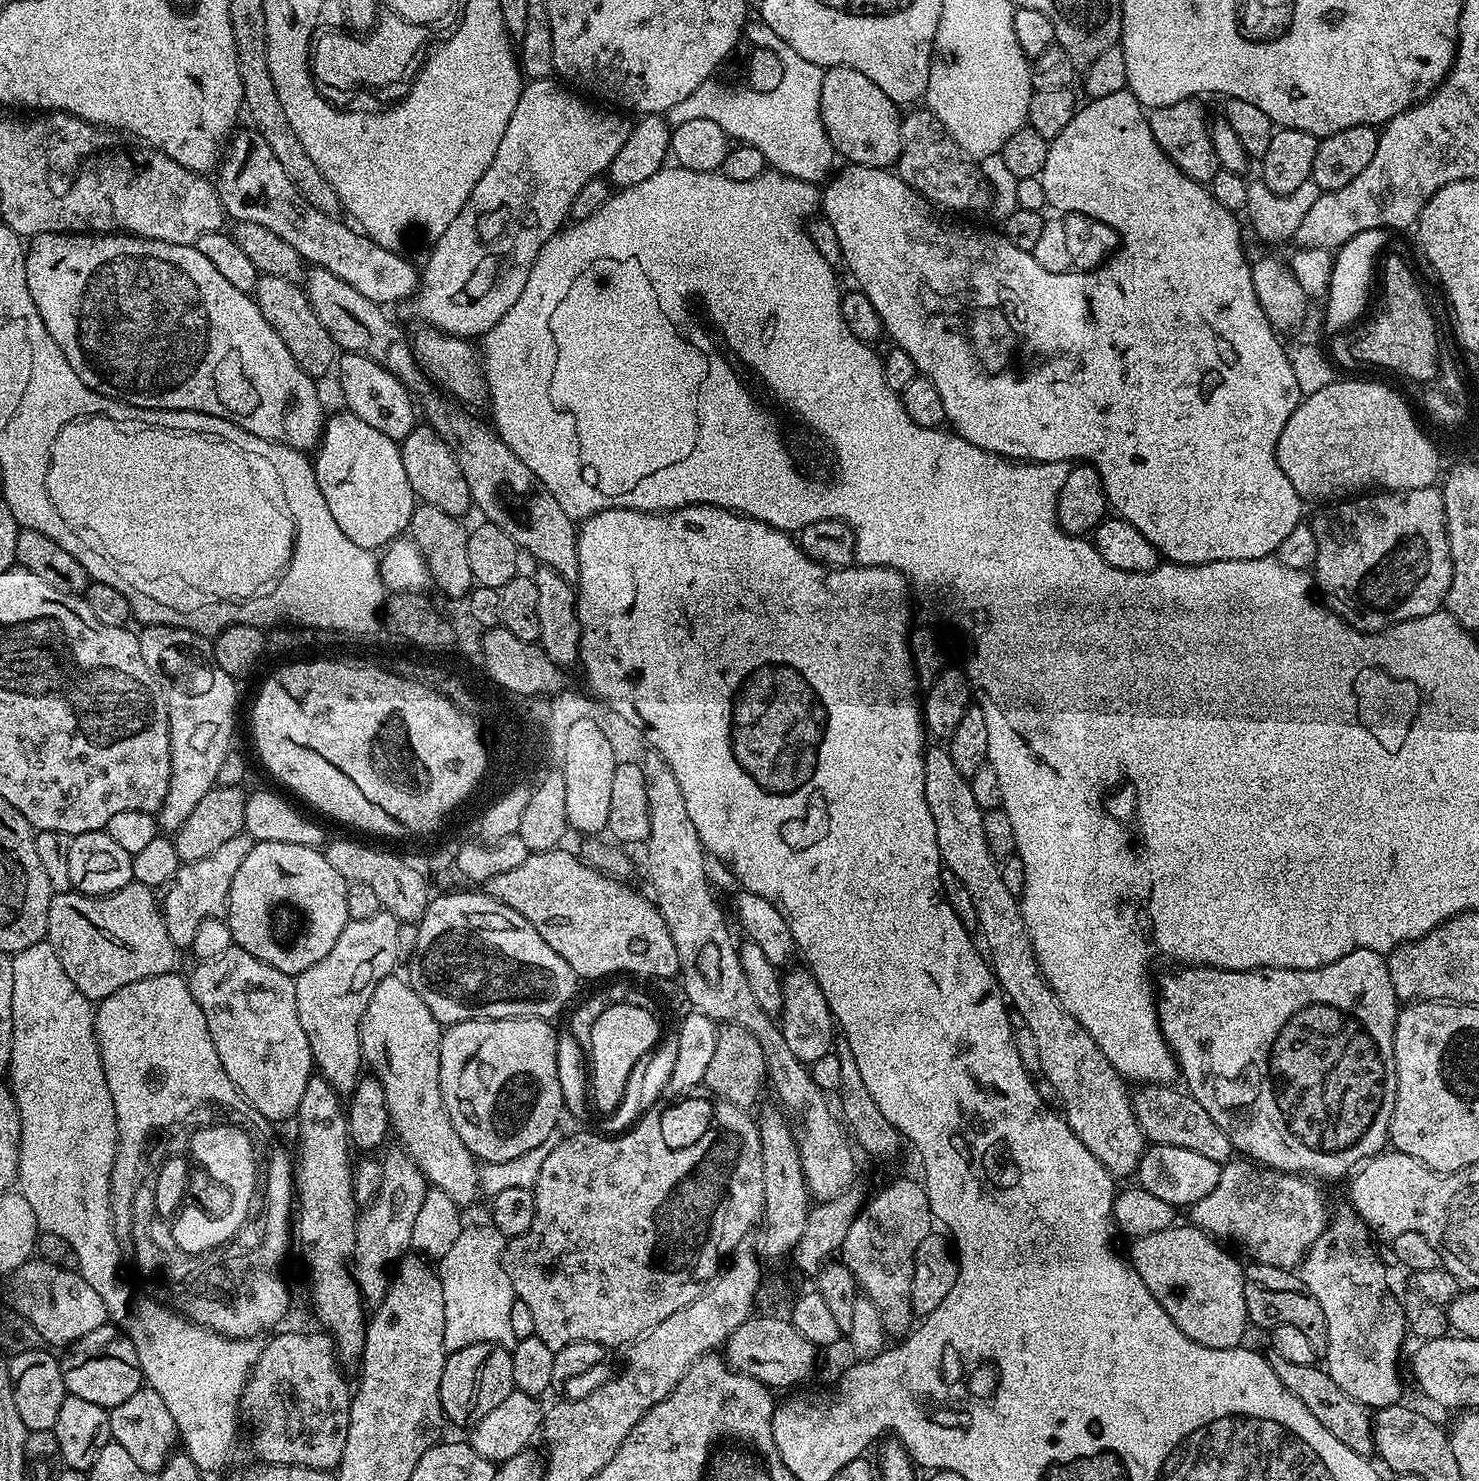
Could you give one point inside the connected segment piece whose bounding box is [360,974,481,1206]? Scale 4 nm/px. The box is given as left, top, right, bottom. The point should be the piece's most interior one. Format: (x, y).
(399, 1039)

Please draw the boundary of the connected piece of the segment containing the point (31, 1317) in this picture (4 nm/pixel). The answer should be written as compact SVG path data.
M33 1258L22 1266L18 1266L18 1270L7 1273L5 1280L8 1280L4 1284L4 1296L8 1299L5 1300L7 1307L11 1308L13 1312L22 1314L22 1318L26 1318L30 1322L30 1326L34 1326L34 1330L38 1330L41 1341L45 1345L71 1346L86 1334L105 1327L109 1323L106 1302L102 1302L98 1290L94 1290L94 1286L90 1286L90 1282L86 1282L86 1278L82 1278L79 1271L71 1268L59 1268L45 1260Z

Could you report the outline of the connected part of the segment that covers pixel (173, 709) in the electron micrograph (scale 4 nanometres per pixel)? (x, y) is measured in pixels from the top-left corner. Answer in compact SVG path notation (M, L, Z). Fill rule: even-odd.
M150 624L138 632L140 649L150 674L160 687L168 708L170 738L170 786L158 813L158 824L165 833L175 834L190 818L190 813L210 789L217 787L222 758L233 747L232 731L236 728L237 681L214 658L209 637L190 629Z

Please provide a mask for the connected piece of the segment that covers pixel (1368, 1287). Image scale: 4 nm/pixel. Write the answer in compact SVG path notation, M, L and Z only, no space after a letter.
M1332 1224L1327 1225L1301 1261L1298 1275L1305 1291L1318 1298L1326 1317L1325 1371L1348 1397L1375 1410L1397 1404L1403 1397L1398 1358L1407 1324L1401 1301L1390 1292L1386 1268L1372 1250L1371 1231L1362 1230L1357 1240L1351 1240L1346 1233L1336 1232Z

